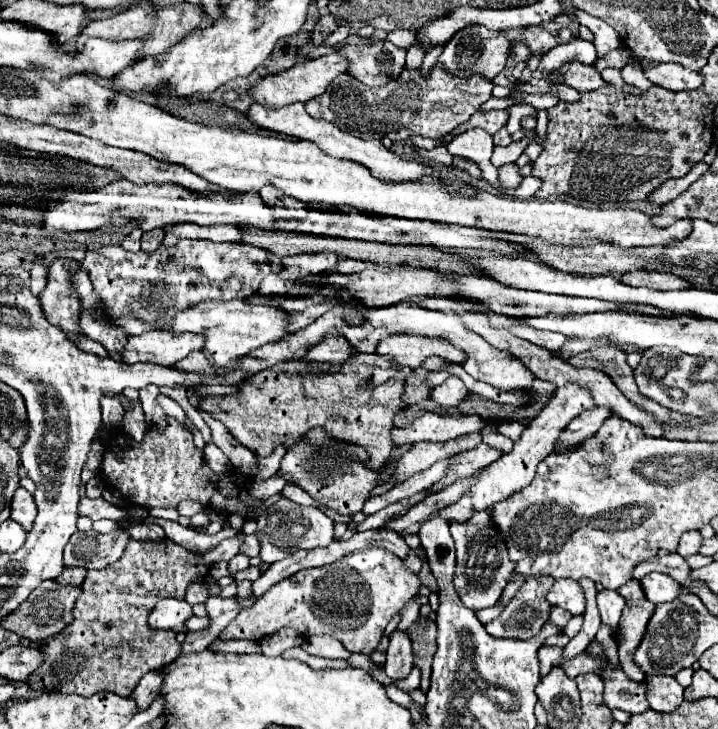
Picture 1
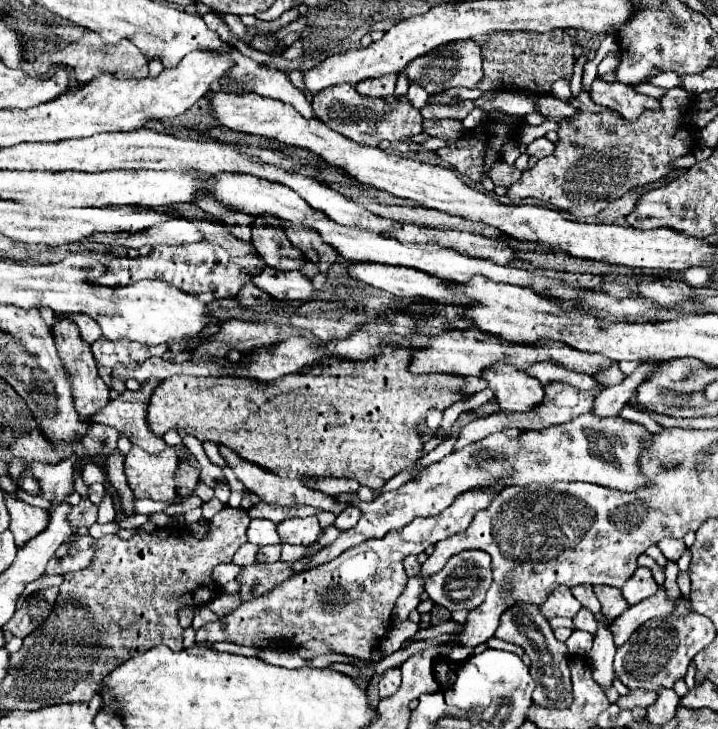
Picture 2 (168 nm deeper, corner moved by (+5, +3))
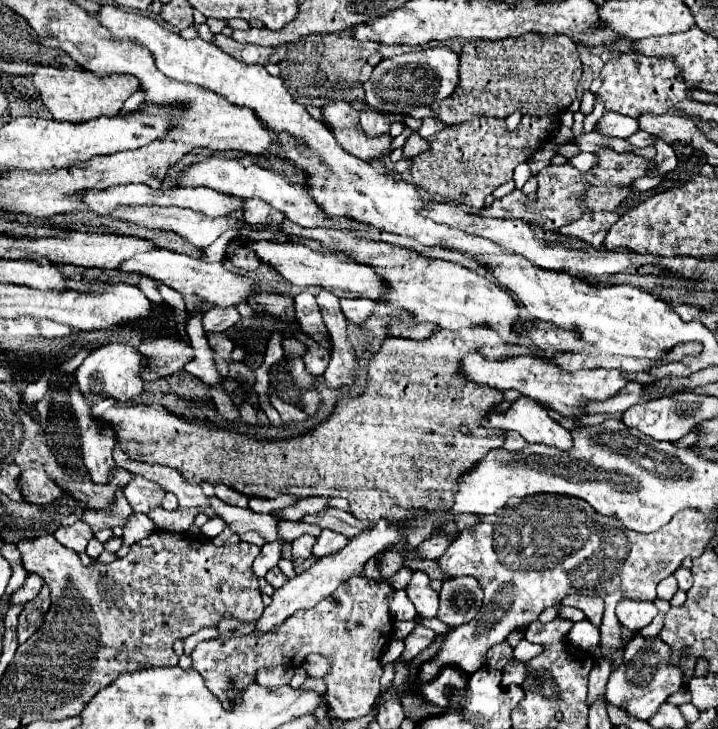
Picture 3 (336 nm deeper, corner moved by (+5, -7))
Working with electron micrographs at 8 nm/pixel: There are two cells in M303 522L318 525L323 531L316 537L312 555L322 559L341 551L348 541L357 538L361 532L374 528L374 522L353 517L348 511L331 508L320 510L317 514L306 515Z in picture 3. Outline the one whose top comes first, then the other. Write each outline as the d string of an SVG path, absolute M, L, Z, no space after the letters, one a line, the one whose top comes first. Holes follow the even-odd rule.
M339 508L324 509L317 514L306 516L303 517L303 522L318 525L321 529L337 531L348 541L357 538L361 532L374 528L374 522L353 517L348 511Z
M323 529L321 534L316 537L315 544L313 545L312 555L317 559L322 559L329 555L335 555L335 553L341 551L343 547L346 547L348 539L344 535L337 531L330 529Z

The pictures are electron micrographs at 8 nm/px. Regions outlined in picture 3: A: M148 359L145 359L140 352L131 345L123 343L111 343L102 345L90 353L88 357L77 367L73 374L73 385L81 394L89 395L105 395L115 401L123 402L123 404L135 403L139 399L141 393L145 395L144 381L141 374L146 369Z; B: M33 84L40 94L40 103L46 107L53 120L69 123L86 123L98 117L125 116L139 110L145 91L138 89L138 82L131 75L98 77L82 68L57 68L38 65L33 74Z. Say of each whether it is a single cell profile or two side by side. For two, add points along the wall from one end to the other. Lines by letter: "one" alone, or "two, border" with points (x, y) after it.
A: one
B: two, border (137, 88), (122, 103), (118, 111), (119, 113)

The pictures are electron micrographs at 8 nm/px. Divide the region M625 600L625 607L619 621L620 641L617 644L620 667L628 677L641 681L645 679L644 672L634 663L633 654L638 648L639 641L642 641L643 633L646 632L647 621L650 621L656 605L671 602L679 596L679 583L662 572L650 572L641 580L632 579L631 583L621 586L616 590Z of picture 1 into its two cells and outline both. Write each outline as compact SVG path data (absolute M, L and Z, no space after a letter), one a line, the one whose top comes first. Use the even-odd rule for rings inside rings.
M650 572L639 580L639 587L642 587L643 597L658 605L671 602L679 596L679 583L662 572Z
M632 579L631 583L616 590L625 600L625 607L619 621L620 641L617 644L620 667L628 677L641 681L645 679L644 672L634 663L633 654L646 632L647 621L650 621L656 605L643 597L639 581Z

